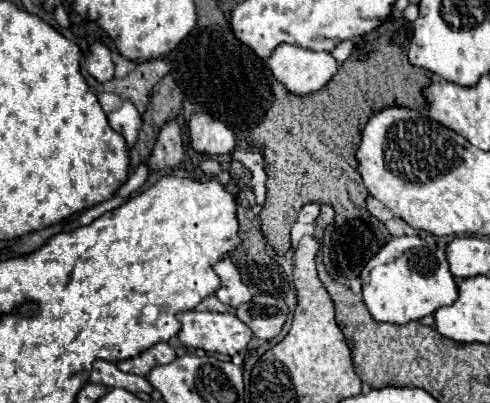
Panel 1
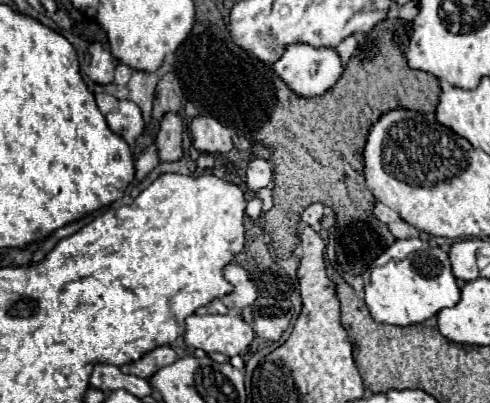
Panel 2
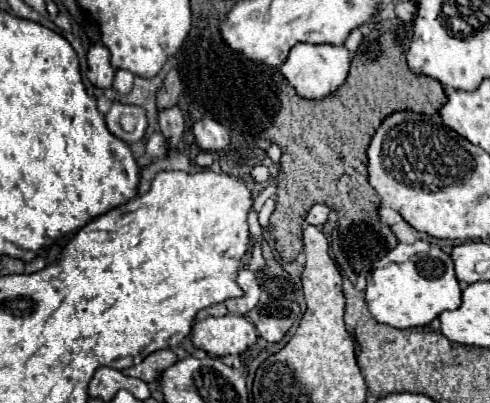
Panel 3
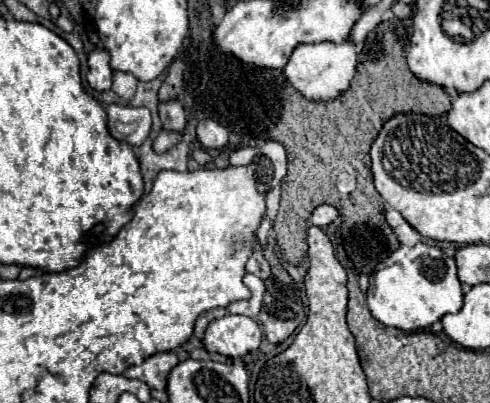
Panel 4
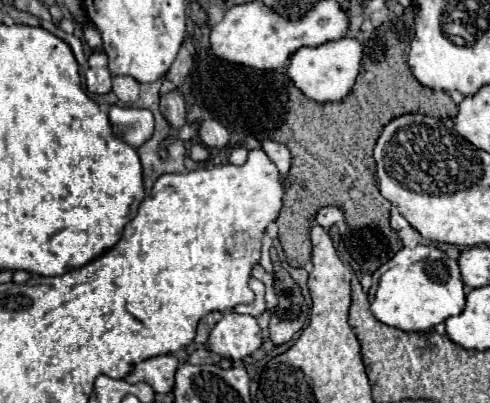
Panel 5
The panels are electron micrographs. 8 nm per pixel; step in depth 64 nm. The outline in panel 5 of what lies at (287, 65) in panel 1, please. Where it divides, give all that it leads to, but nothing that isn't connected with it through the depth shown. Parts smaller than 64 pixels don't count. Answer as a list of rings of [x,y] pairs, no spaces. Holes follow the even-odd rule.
[[[344,36],[340,40],[330,40],[316,48],[300,48],[288,66],[288,76],[310,100],[316,102],[338,102],[346,98],[360,74],[362,66],[362,44],[356,38]]]

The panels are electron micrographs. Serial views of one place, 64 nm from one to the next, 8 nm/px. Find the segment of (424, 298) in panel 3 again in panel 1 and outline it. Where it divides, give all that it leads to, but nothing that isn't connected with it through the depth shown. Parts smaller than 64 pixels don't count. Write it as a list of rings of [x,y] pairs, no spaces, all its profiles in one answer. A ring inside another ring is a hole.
[[[418,236],[392,238],[362,270],[362,294],[376,322],[408,324],[434,314],[442,306],[450,306],[458,298],[454,276],[450,274],[446,254],[430,250]]]

